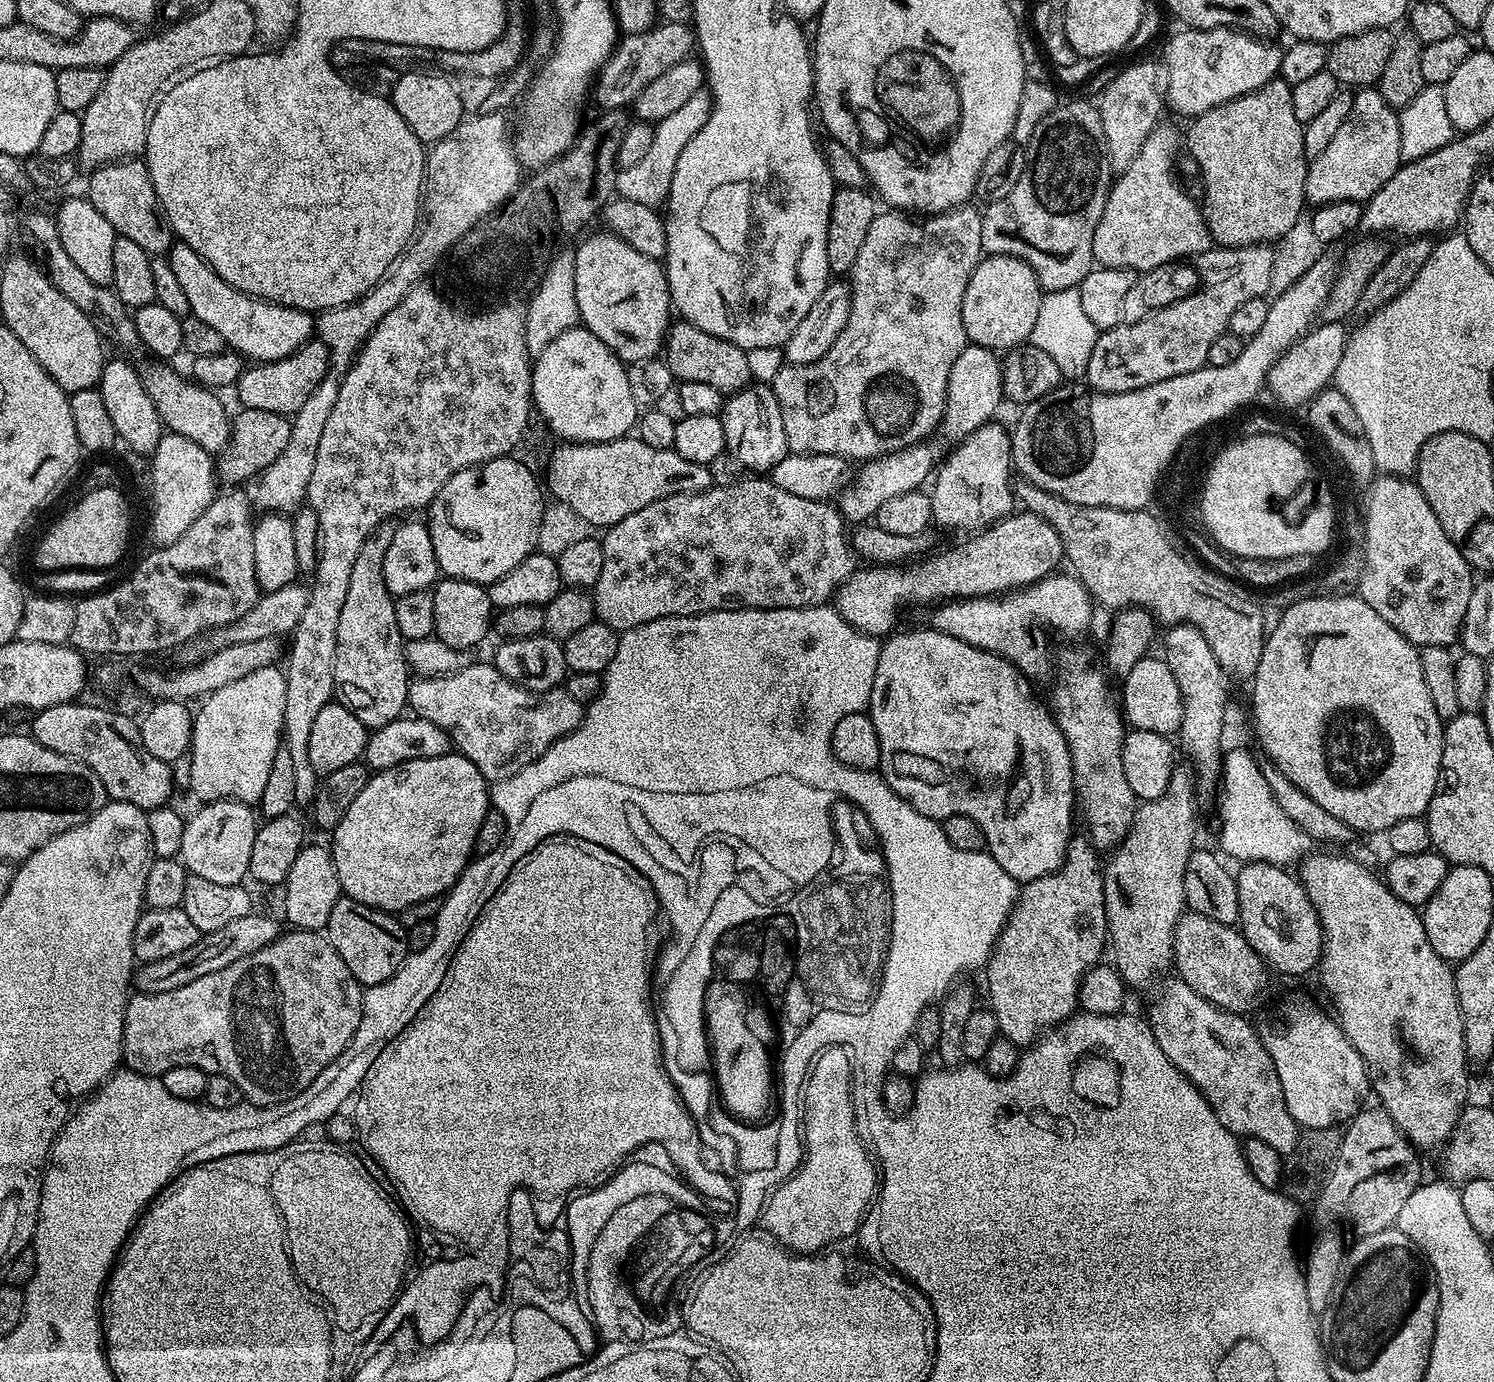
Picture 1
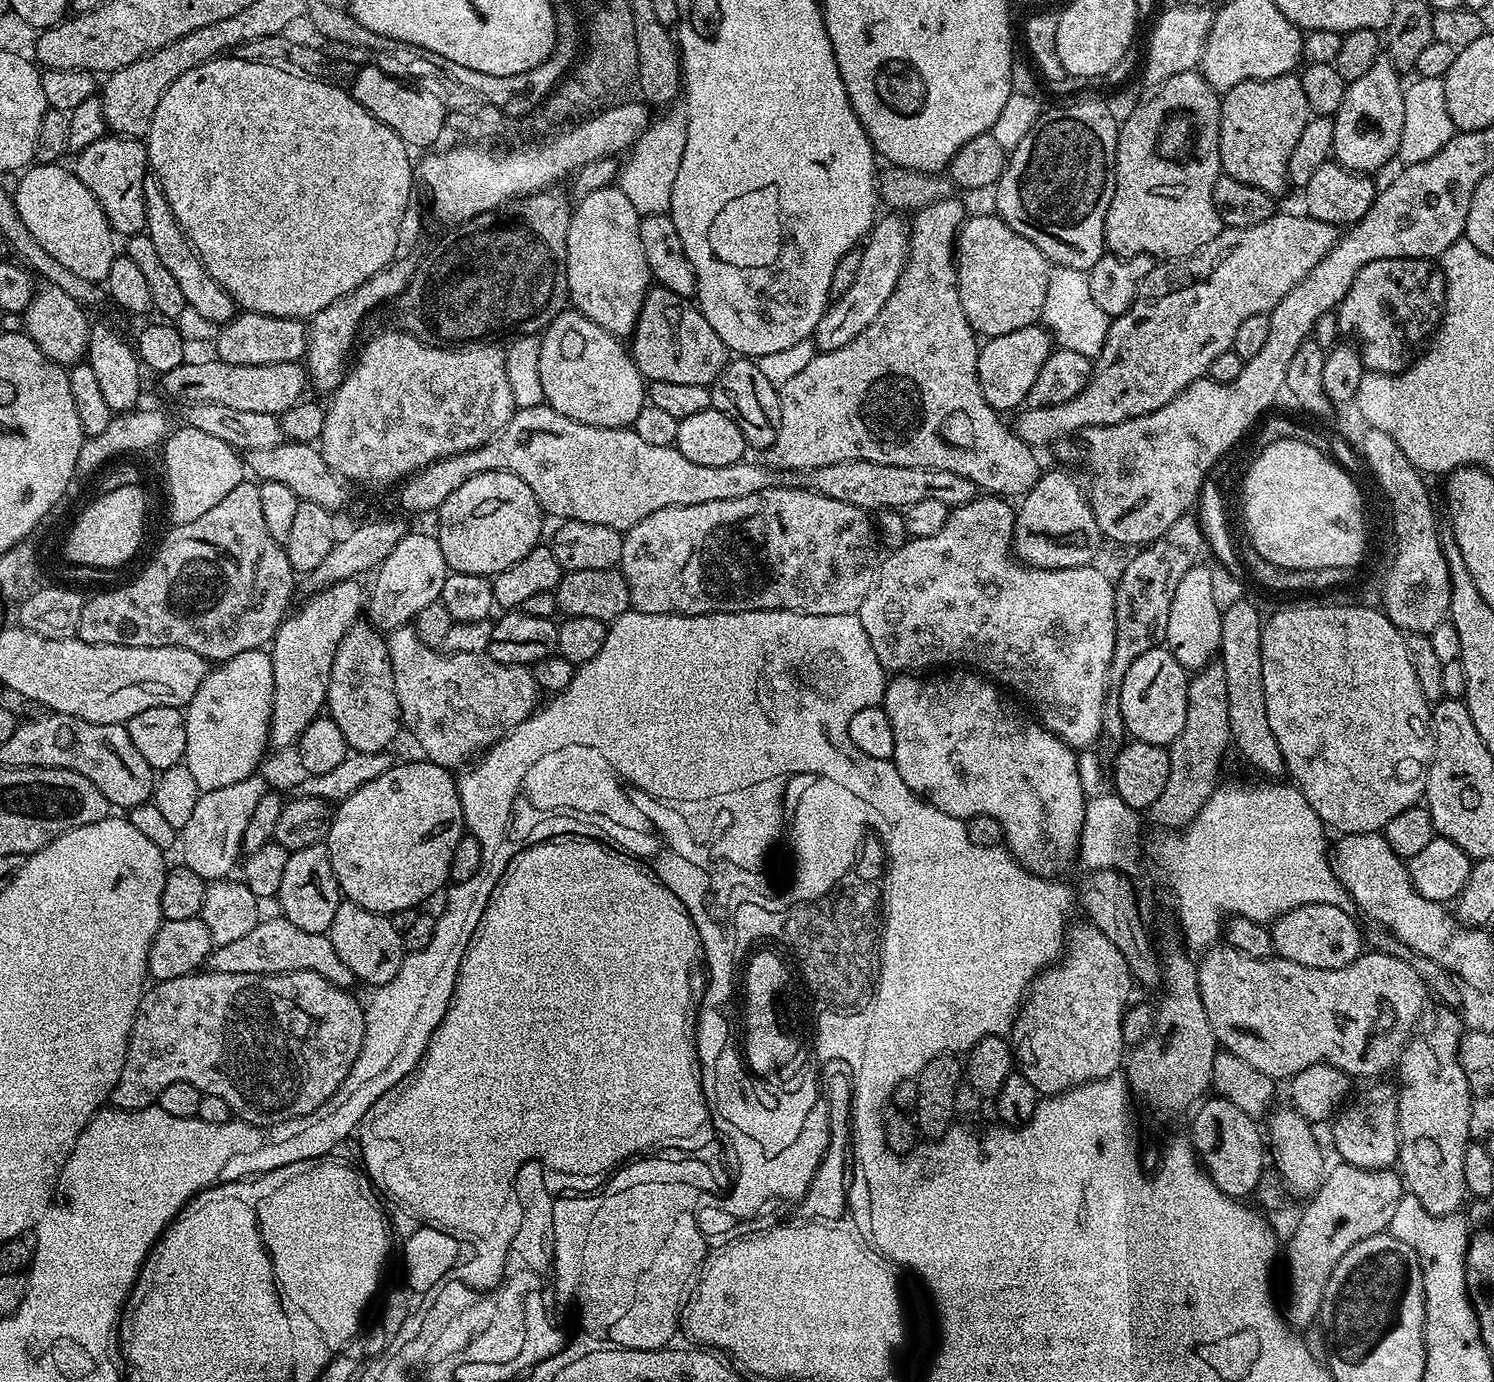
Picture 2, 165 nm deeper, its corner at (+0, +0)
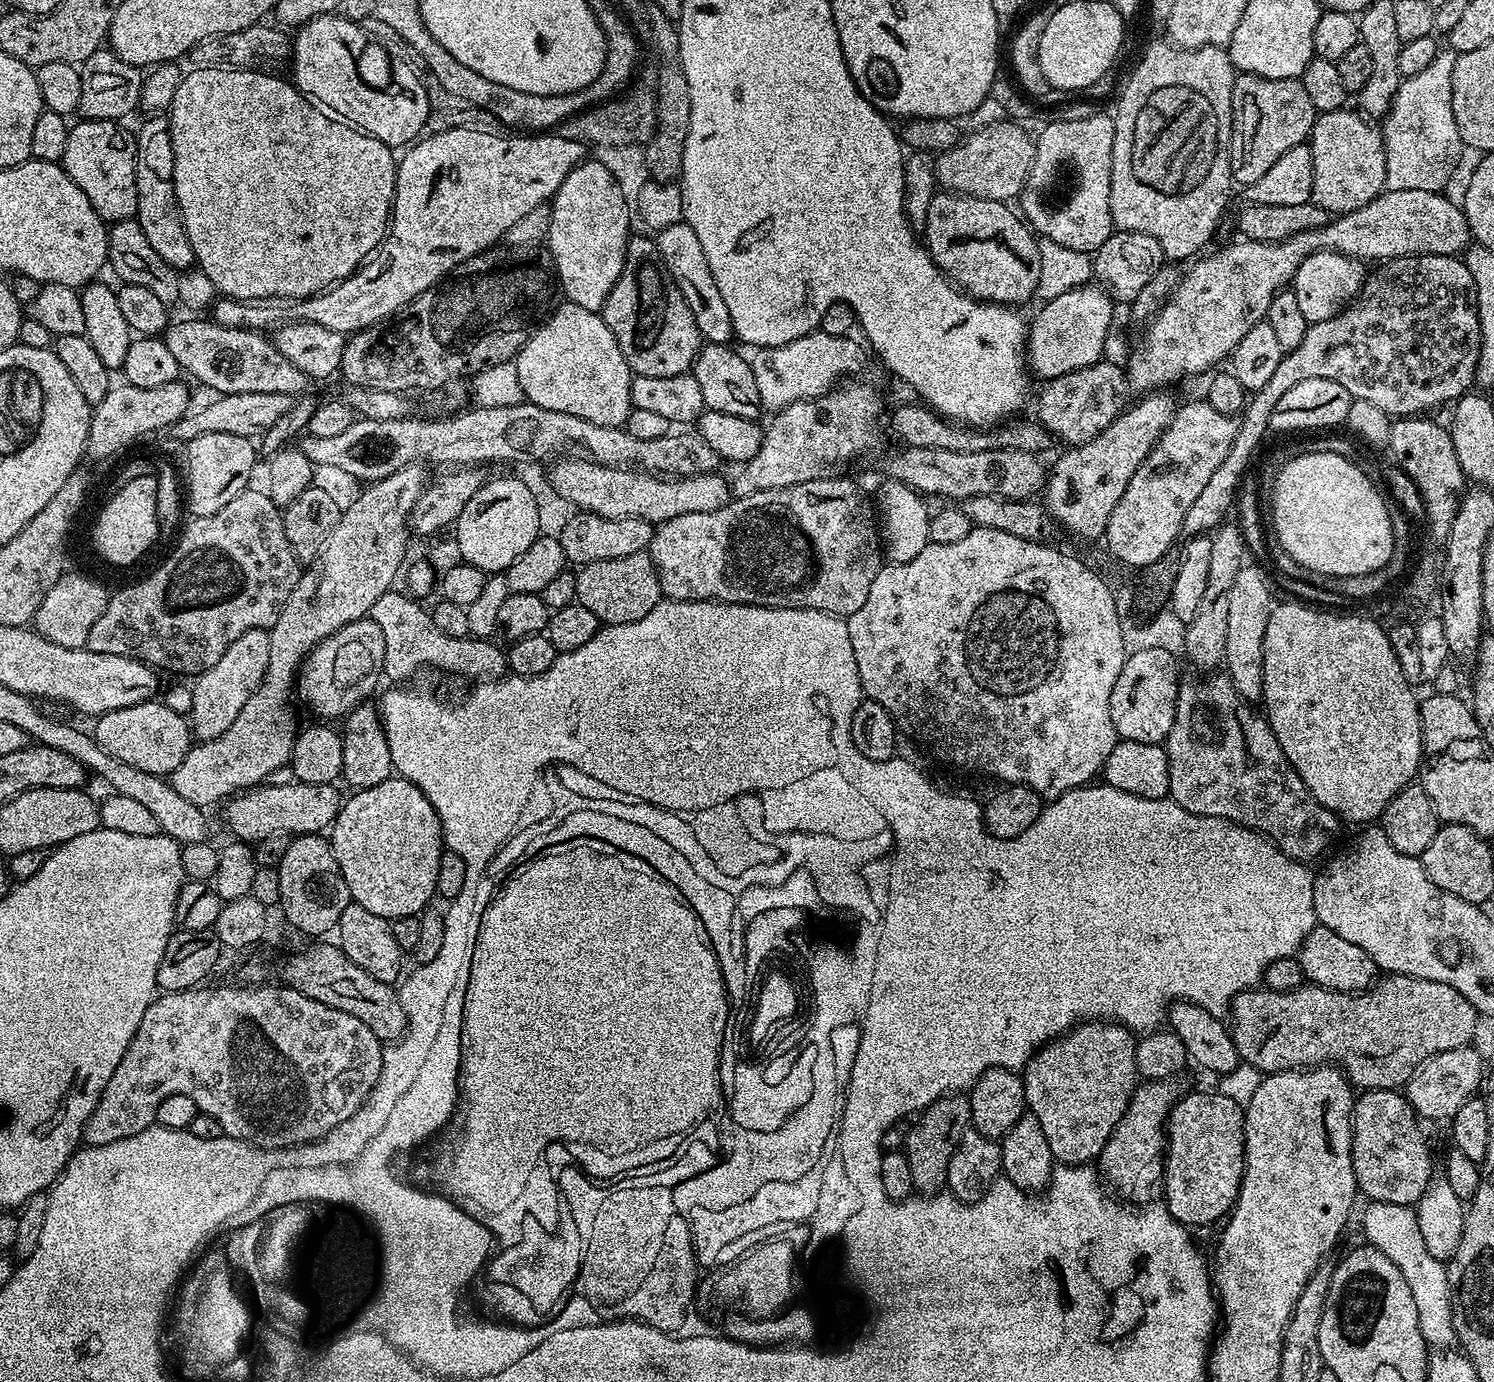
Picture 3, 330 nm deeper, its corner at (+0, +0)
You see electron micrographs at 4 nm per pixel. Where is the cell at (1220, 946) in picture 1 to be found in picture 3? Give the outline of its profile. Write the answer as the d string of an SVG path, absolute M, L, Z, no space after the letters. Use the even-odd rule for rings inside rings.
M1384 974L1363 992L1335 992L1317 984L1303 983L1289 992L1249 990L1240 992L1230 1005L1232 1041L1243 1063L1265 1074L1305 1068L1335 1066L1360 1090L1400 1090L1423 1064L1439 1052L1467 1048L1473 1043L1478 1013L1458 990L1442 982L1417 976Z

